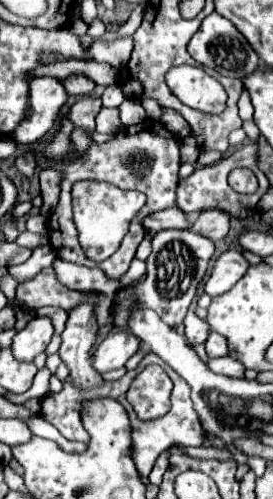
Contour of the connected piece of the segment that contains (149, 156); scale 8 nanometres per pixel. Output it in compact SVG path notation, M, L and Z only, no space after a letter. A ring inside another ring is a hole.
M143 121L139 125L133 127L123 127L119 133L113 135L113 139L109 139L107 143L91 143L89 149L85 151L85 155L73 153L67 159L43 159L39 163L39 167L43 169L55 169L61 173L61 195L59 195L59 205L55 209L57 213L57 239L49 239L53 249L57 251L57 257L63 261L71 261L77 265L85 265L85 267L97 267L101 269L109 279L119 279L127 269L131 259L135 257L135 251L145 237L145 229L141 225L141 221L145 217L173 207L175 205L175 189L177 189L177 173L179 173L179 139L165 129L163 123L159 121ZM83 179L99 179L99 181L107 181L117 185L119 189L135 189L147 195L147 203L141 208L141 211L133 221L129 224L129 233L123 237L123 244L120 245L117 252L109 259L95 263L89 261L77 241L77 229L73 225L73 215L71 215L71 185L75 181L83 181Z

